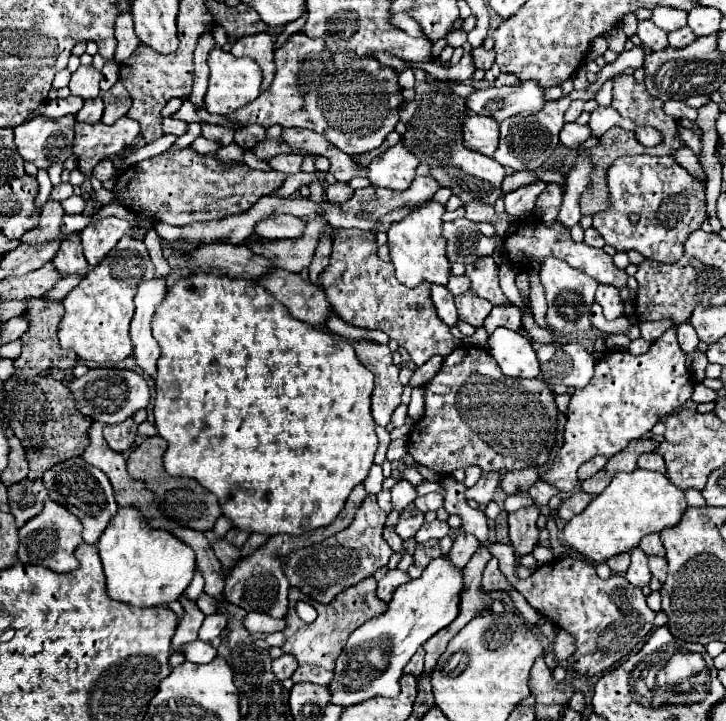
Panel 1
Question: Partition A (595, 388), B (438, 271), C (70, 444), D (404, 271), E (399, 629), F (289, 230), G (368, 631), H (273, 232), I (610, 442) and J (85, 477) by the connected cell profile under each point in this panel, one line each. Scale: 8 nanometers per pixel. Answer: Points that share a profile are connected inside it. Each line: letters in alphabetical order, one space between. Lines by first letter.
A I
B D
C
E G
F H
J

